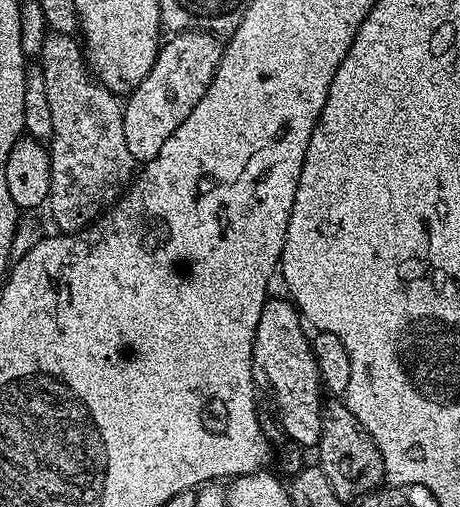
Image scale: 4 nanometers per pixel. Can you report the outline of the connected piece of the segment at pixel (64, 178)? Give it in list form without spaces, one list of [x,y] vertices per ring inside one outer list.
[[[47,32],[39,64],[43,83],[47,86],[47,104],[51,107],[53,128],[53,136],[47,142],[47,210],[60,232],[80,233],[117,204],[135,176],[135,162],[123,135],[125,110],[118,94],[112,93],[93,76],[82,42],[76,36]]]

